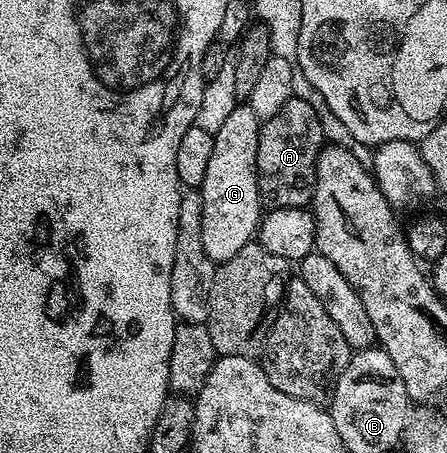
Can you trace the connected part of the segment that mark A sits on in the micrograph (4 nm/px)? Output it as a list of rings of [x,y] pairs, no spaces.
[[[292,96],[277,111],[277,116],[265,119],[259,127],[255,161],[255,171],[259,177],[260,203],[273,210],[310,207],[311,198],[315,194],[315,165],[319,159],[319,151],[324,145],[321,120],[317,112],[313,112],[306,97]]]

